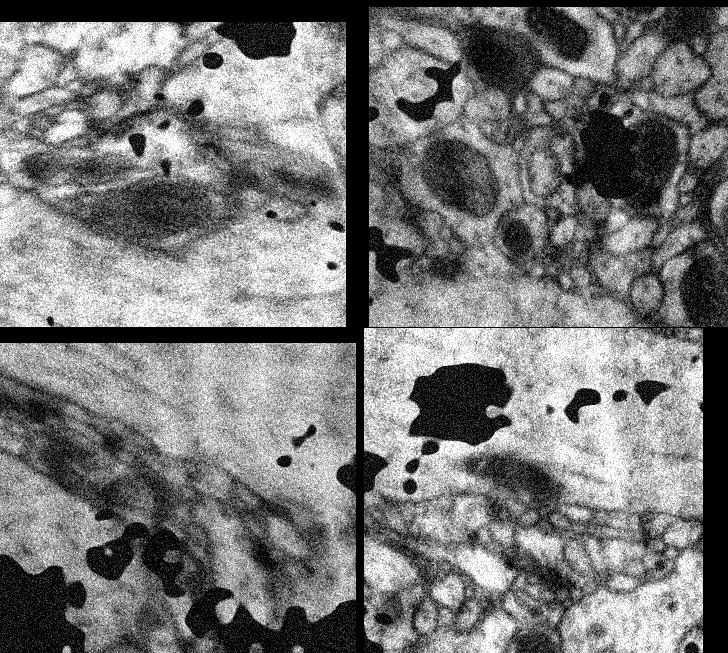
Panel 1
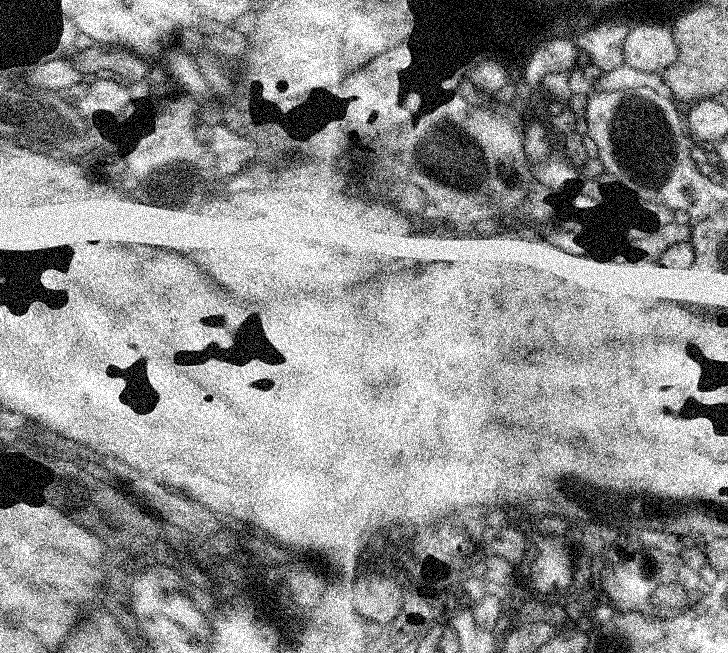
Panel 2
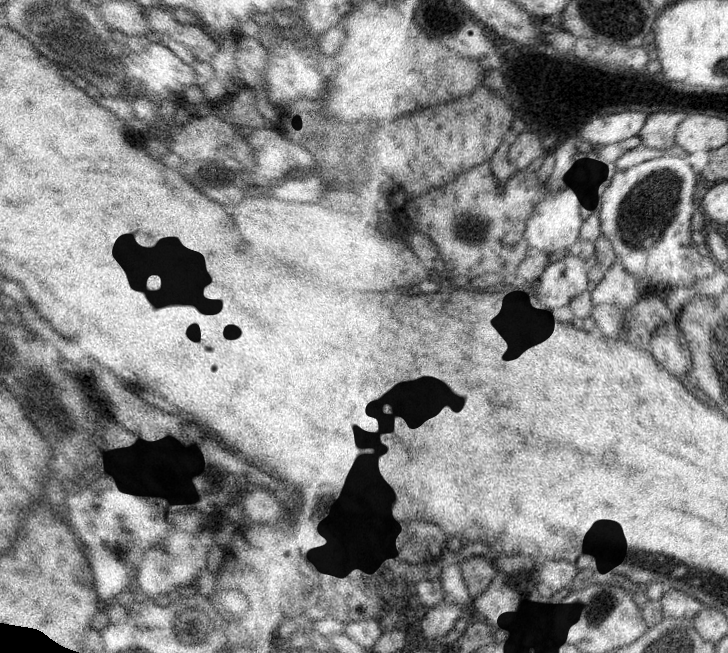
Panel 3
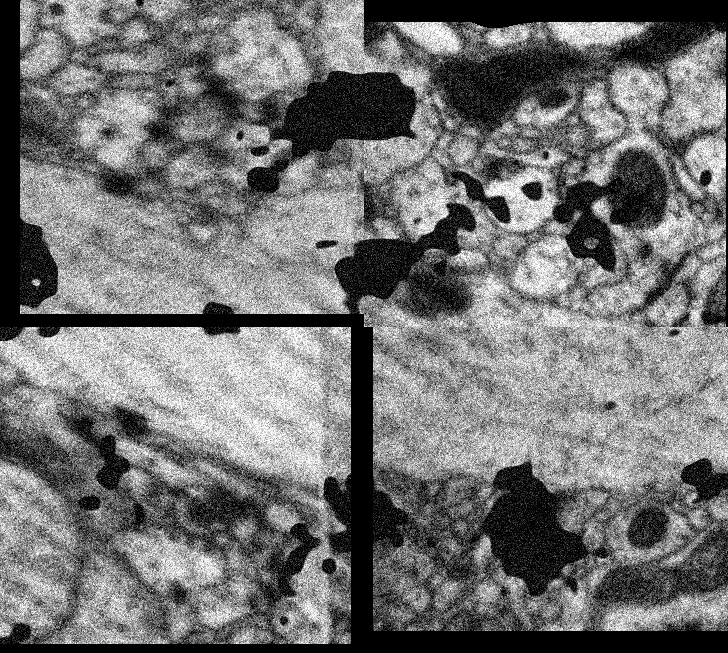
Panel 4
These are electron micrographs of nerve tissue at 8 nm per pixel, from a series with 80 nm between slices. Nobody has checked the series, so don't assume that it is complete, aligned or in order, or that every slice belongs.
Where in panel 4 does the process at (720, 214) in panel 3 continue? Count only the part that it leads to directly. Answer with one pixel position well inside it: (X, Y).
(711, 160)

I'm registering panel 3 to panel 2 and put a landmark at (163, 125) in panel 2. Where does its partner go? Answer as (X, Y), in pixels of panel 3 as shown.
(218, 114)

